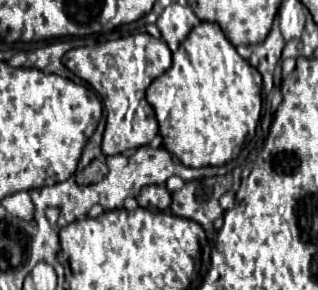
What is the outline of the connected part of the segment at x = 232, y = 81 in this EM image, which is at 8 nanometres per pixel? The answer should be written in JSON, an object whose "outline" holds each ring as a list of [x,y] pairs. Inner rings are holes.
{"outline":[[[200,22],[172,56],[172,66],[152,80],[146,100],[156,112],[166,150],[184,166],[222,166],[234,160],[262,110],[262,76],[228,42],[216,22]]]}

